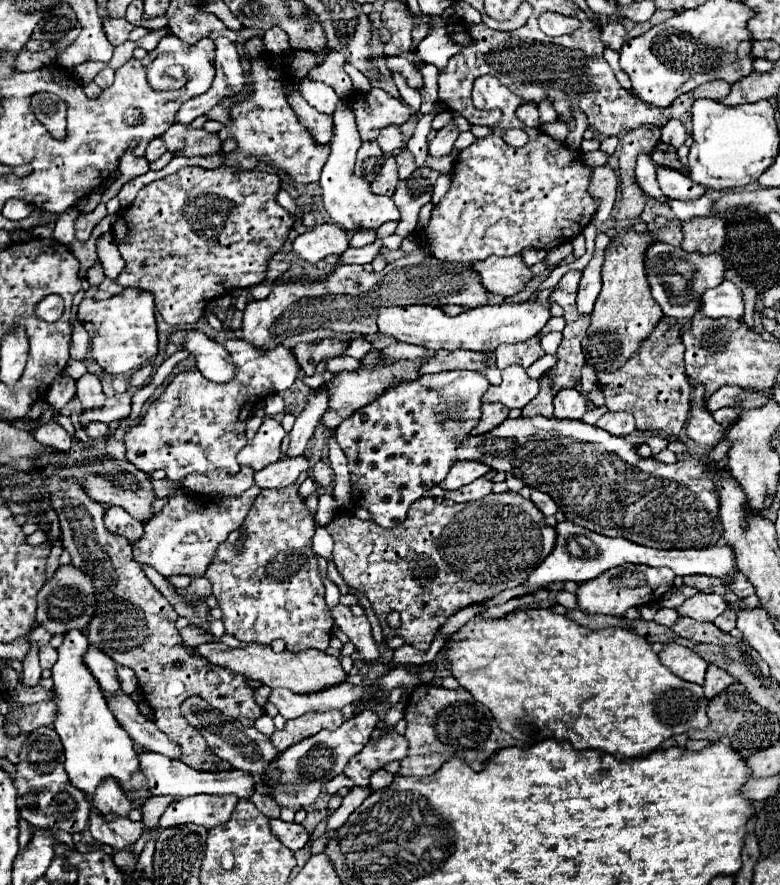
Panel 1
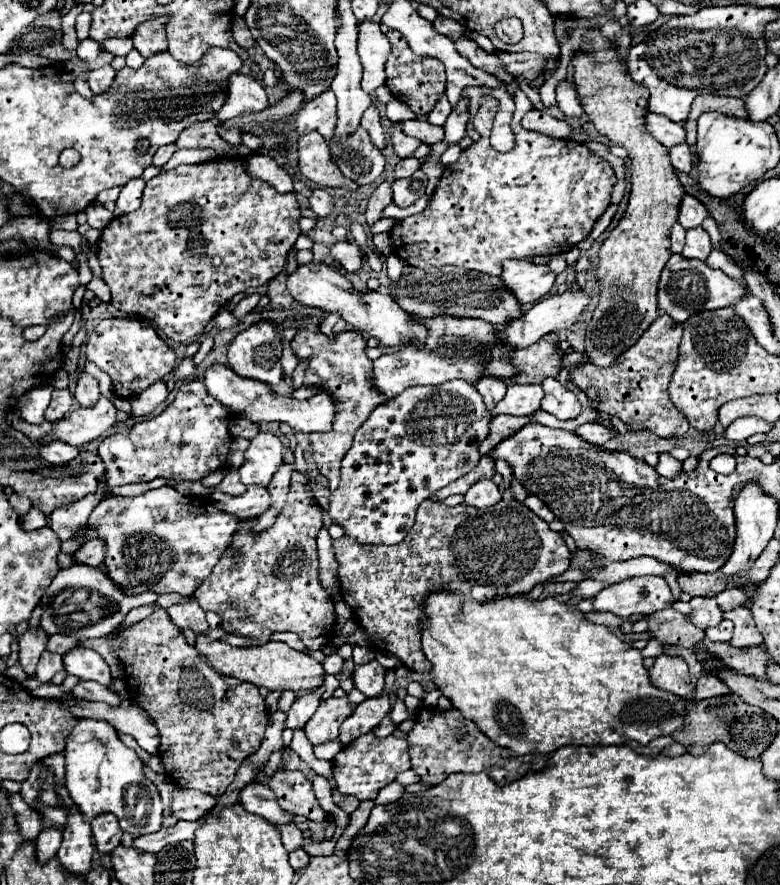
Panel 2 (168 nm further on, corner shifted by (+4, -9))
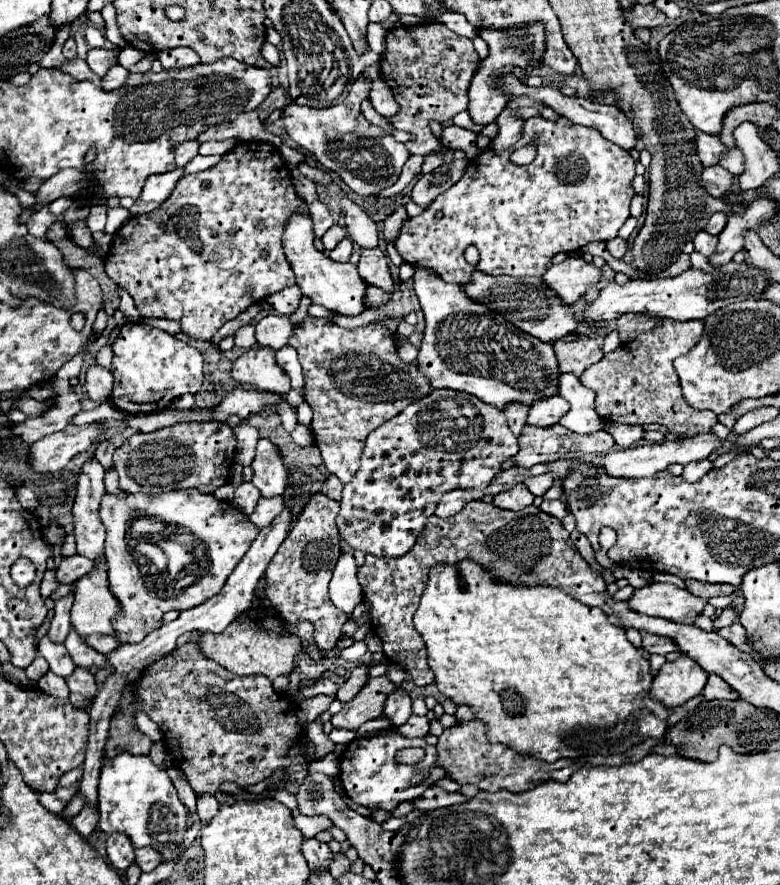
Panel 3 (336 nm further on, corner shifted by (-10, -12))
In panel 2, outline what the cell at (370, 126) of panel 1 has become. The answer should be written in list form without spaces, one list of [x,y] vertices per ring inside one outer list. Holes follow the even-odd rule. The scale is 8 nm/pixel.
[[[414,119],[414,121],[402,121],[402,129],[406,135],[412,135],[416,139],[420,139],[426,145],[434,145],[438,141],[444,139],[444,129],[436,127],[432,123],[428,123],[426,119]]]

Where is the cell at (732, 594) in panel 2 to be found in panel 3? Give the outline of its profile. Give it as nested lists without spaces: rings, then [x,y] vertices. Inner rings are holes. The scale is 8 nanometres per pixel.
[[[730,604],[730,606],[726,606],[726,608],[722,610],[722,614],[716,618],[714,628],[718,630],[718,628],[724,628],[724,626],[730,626],[730,624],[734,624],[734,618],[736,618],[736,610],[734,610],[734,604]]]

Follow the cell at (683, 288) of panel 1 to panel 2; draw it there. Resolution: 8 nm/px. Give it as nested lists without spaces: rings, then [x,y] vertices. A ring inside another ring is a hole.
[[[670,255],[662,279],[658,285],[658,307],[668,313],[672,319],[684,323],[690,315],[704,311],[704,309],[720,309],[720,307],[730,307],[740,297],[746,297],[746,287],[740,285],[736,279],[728,277],[720,269],[710,269],[706,263],[696,261],[696,259],[686,259],[682,255]]]

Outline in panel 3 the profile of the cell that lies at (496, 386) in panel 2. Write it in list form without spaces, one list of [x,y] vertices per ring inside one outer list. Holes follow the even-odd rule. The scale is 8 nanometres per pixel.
[[[510,402],[510,404],[506,404],[506,408],[504,408],[508,426],[510,426],[510,430],[512,430],[516,436],[520,436],[522,426],[526,424],[526,412],[528,412],[528,406],[526,406],[526,404],[520,404],[520,402]]]

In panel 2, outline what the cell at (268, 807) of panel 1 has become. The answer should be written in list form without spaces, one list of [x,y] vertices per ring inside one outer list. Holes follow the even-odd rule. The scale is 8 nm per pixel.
[[[277,825],[282,833],[282,843],[286,847],[286,851],[296,851],[302,847],[302,841],[304,841],[304,835],[302,831],[296,827],[296,825]]]

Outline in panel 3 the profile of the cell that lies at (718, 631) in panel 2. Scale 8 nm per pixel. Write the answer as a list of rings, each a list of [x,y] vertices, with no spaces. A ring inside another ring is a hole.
[[[738,622],[732,624],[732,626],[728,626],[728,628],[720,628],[718,632],[720,632],[722,638],[726,638],[730,644],[734,644],[734,646],[738,646],[738,648],[742,648],[742,646],[746,644],[746,630],[744,630],[744,626],[738,624]]]

